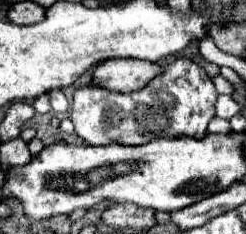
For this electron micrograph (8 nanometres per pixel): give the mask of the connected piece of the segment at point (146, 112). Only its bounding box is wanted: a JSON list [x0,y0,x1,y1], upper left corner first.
[70,57,216,145]

